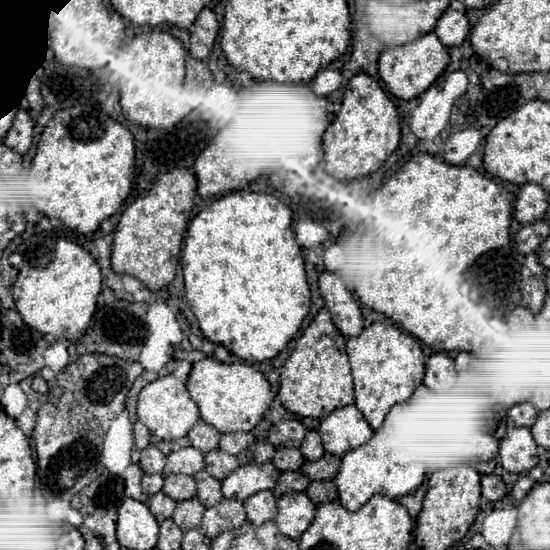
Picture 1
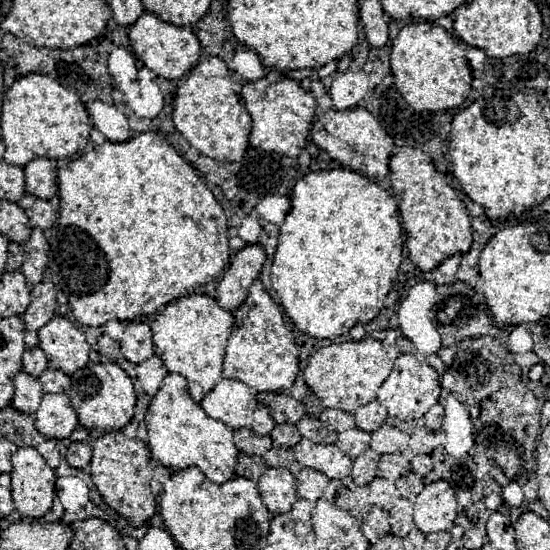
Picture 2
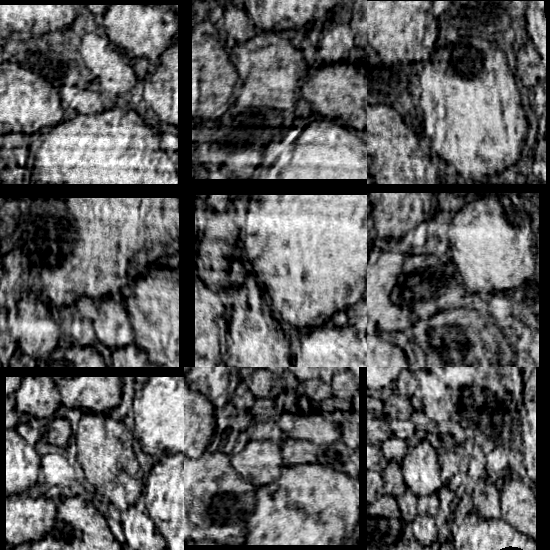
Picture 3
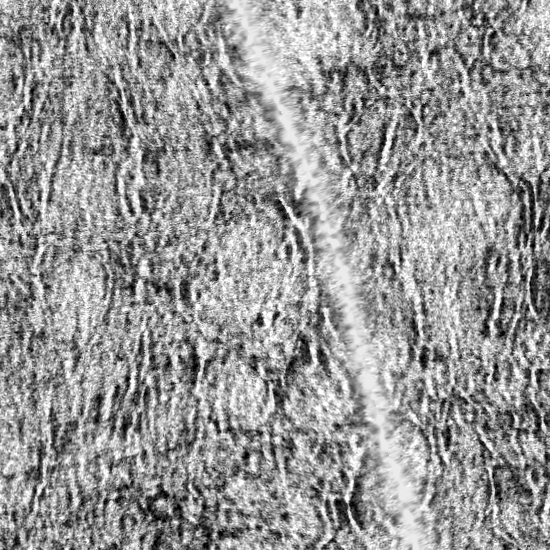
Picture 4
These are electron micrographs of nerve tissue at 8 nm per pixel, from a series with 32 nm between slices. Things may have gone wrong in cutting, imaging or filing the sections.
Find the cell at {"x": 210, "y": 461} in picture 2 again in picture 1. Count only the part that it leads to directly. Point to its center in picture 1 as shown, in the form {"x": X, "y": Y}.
{"x": 394, "y": 463}

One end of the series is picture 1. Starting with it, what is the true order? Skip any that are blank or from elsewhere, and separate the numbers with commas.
1, 2, 4, 3

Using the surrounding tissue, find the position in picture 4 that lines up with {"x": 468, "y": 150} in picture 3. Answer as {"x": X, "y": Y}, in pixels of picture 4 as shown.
{"x": 92, "y": 219}

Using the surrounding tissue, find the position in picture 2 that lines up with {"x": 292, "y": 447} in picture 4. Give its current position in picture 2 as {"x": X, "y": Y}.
{"x": 290, "y": 411}

